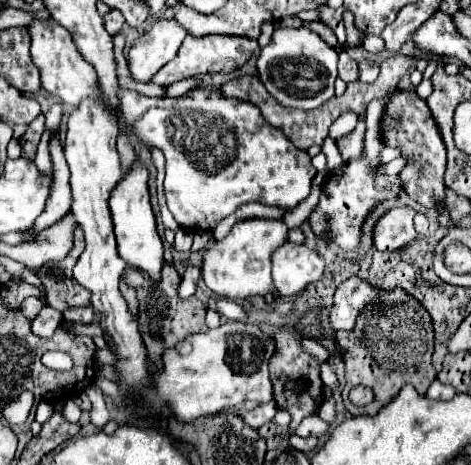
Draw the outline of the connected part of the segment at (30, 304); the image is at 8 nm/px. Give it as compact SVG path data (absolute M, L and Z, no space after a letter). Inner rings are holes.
M26 297L20 311L22 311L22 315L26 315L26 319L34 321L34 317L40 313L42 307L44 307L44 303L38 297Z

